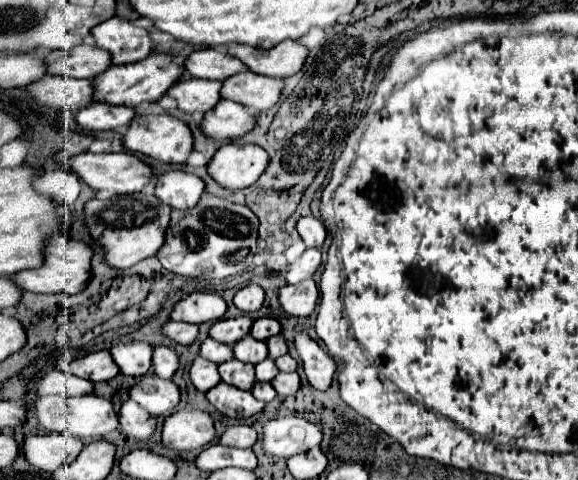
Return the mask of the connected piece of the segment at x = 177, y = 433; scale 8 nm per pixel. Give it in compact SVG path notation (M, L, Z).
M177 410L163 424L163 444L171 450L199 450L215 440L215 422L205 410Z

